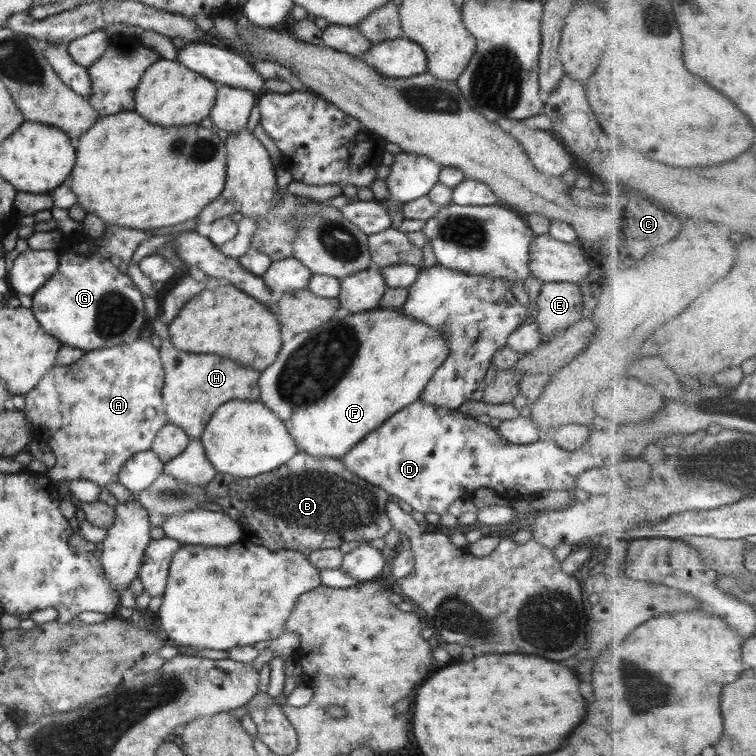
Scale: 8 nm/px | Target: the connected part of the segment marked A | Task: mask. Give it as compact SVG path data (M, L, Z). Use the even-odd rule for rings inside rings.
M137 338L131 340L128 343L122 343L116 346L100 348L98 350L85 351L82 358L74 361L69 366L55 365L46 375L44 375L39 383L30 392L27 392L25 396L26 404L22 408L24 414L31 420L32 430L46 438L46 444L50 446L50 450L54 452L56 456L56 463L52 468L48 468L46 475L52 482L58 482L60 480L92 480L96 482L98 486L106 488L106 484L118 480L118 474L124 463L128 462L135 454L140 452L146 452L151 450L152 443L158 434L158 431L169 423L167 414L165 412L165 402L162 398L162 389L164 386L165 371L162 361L160 360L159 348L152 345L151 339Z

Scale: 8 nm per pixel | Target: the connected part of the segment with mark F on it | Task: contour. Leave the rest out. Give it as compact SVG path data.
M378 308L370 310L370 312L360 312L360 314L342 313L317 326L314 330L293 335L290 341L282 345L282 352L280 352L278 360L260 374L260 380L258 380L260 400L284 422L290 436L294 438L296 446L300 448L299 452L308 452L310 456L316 456L316 458L340 459L340 456L344 456L348 450L352 450L352 446L356 446L371 430L376 430L382 426L383 422L386 422L387 418L420 399L424 387L432 379L434 371L446 361L448 353L450 353L450 348L447 346L446 336L440 330L426 326L424 322L408 318L402 310Z

